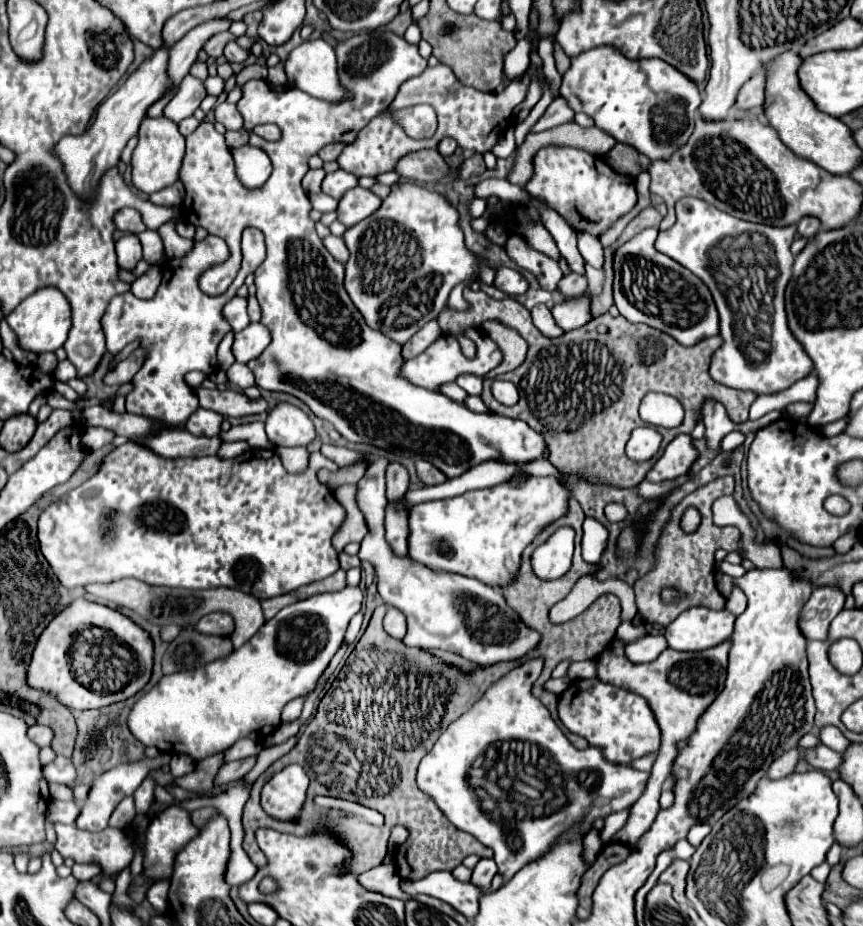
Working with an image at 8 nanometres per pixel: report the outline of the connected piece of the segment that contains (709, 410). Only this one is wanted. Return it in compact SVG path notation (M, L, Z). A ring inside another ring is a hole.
M706 402L704 404L704 426L706 426L706 448L708 450L720 450L720 442L722 438L732 432L732 430L740 430L740 432L750 432L756 430L758 426L766 426L774 420L778 420L782 414L780 412L770 412L764 418L756 420L756 422L746 422L746 424L734 424L728 416L726 410L722 408L722 404L718 402Z

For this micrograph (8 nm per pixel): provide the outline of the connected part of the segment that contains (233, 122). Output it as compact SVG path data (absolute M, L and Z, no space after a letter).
M230 102L218 104L214 108L214 112L216 112L216 120L222 122L226 126L226 130L240 130L242 128L242 116L234 104L230 104Z

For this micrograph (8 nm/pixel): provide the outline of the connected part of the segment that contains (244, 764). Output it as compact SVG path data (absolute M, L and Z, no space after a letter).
M248 756L248 758L236 760L236 762L228 762L226 766L220 768L220 772L216 776L216 784L228 784L228 782L244 778L254 768L254 764L256 764L256 756Z

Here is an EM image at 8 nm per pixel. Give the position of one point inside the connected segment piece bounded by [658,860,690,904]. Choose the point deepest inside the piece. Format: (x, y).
(675, 875)

